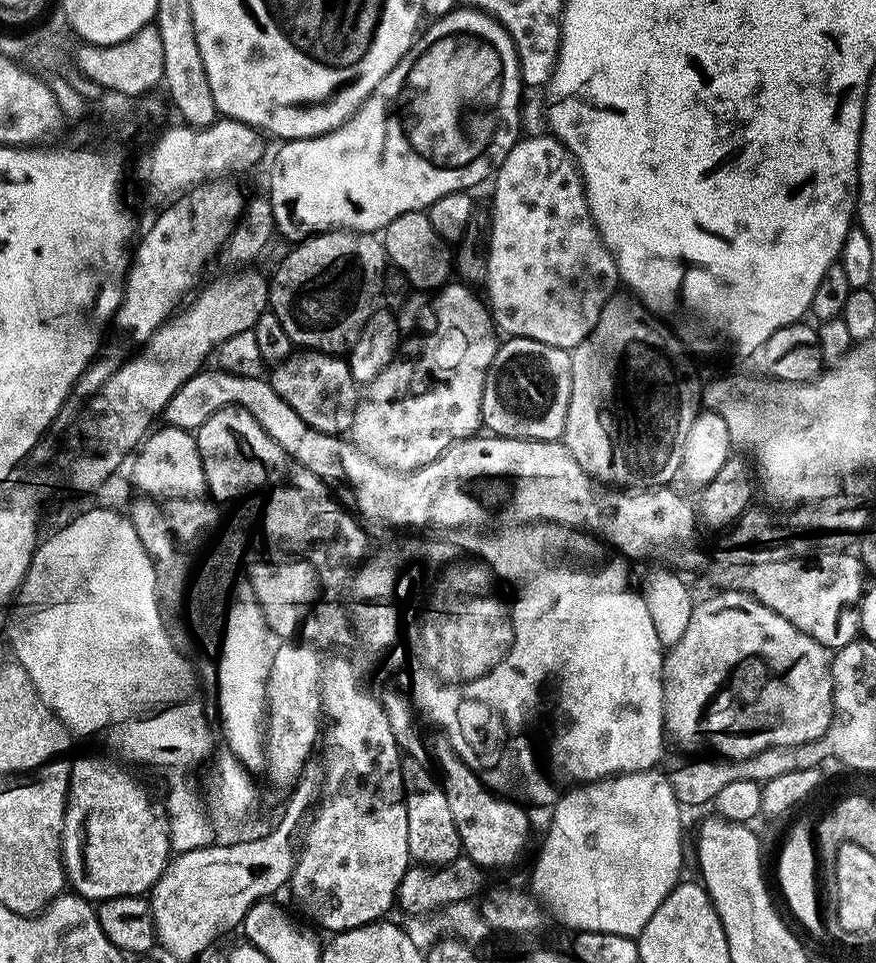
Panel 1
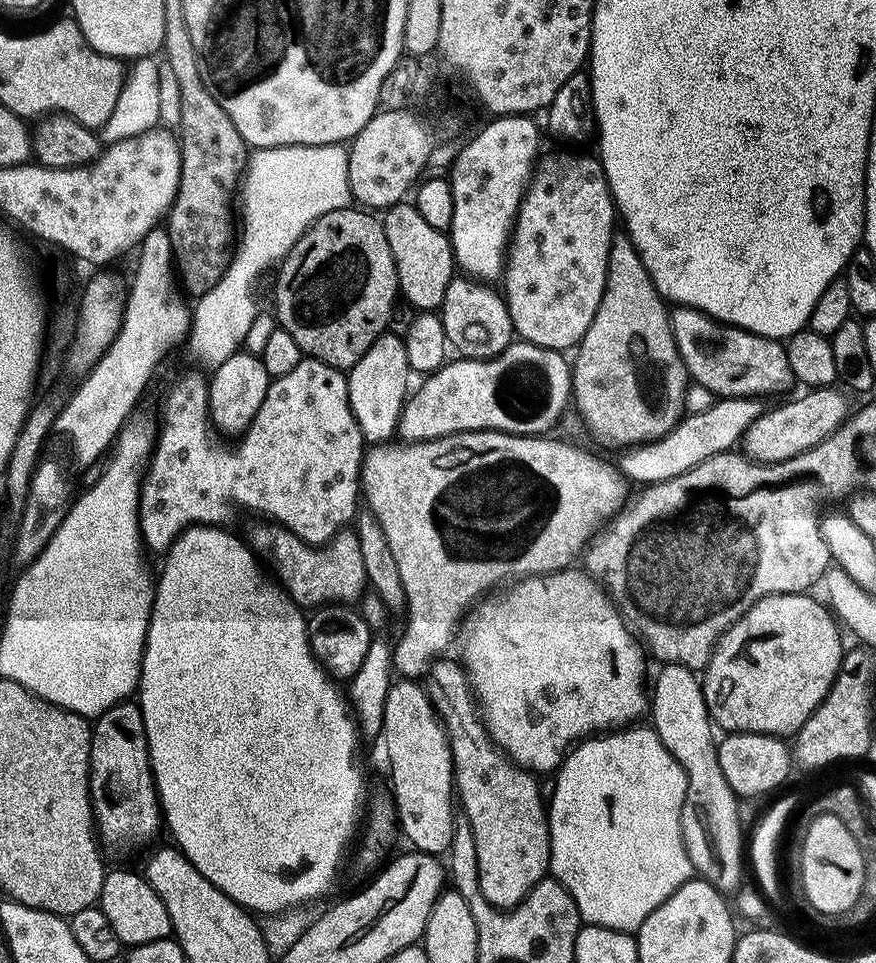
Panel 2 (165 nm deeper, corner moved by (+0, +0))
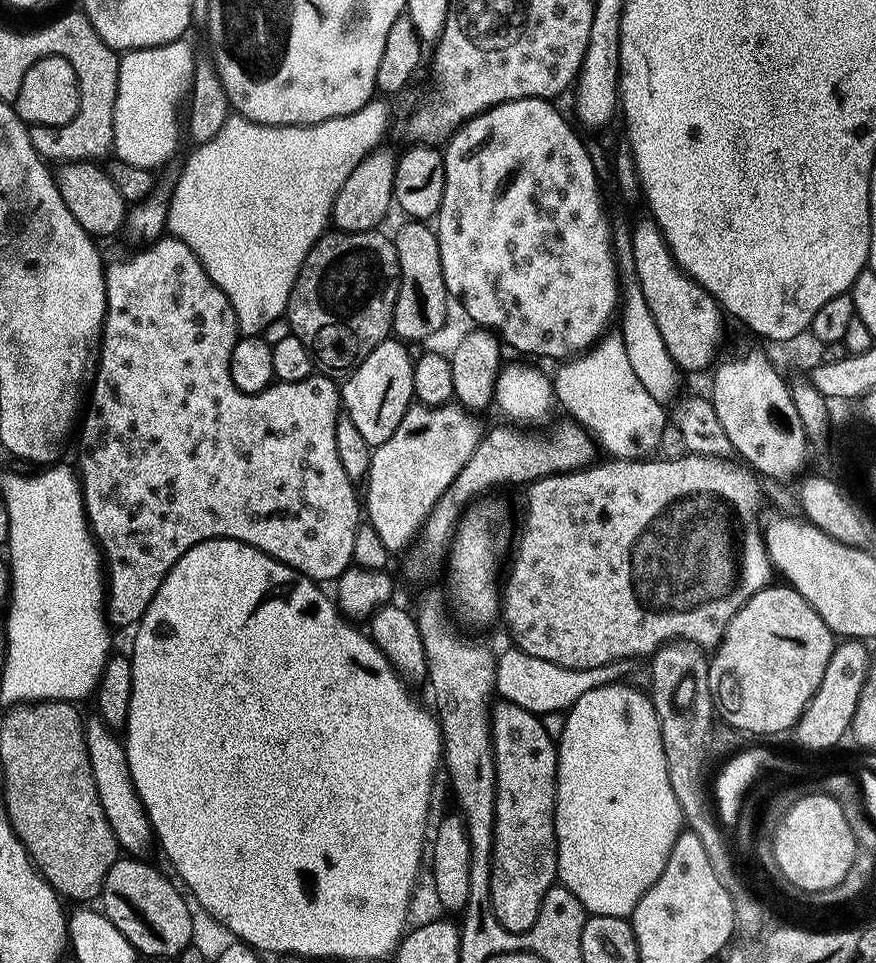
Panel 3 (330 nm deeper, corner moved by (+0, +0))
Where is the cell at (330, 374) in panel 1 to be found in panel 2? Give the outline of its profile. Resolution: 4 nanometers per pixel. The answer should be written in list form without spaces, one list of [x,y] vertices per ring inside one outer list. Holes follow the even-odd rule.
[[[301,358],[298,362],[298,366],[294,366],[294,370],[290,374],[286,374],[285,376],[277,376],[275,379],[271,381],[272,384],[268,389],[264,392],[264,401],[259,401],[258,407],[256,409],[256,416],[252,420],[252,424],[248,427],[248,431],[243,433],[242,438],[237,439],[235,442],[232,442],[232,445],[228,444],[219,444],[218,441],[212,437],[213,429],[210,427],[210,417],[208,415],[208,397],[210,395],[210,384],[206,379],[205,373],[203,371],[200,372],[188,372],[185,376],[180,376],[176,381],[172,384],[172,389],[168,392],[168,397],[164,400],[164,409],[161,410],[160,416],[158,415],[158,435],[156,438],[156,447],[153,448],[151,457],[148,461],[147,468],[144,469],[144,475],[140,481],[140,538],[143,544],[143,547],[147,549],[149,553],[152,552],[160,552],[159,554],[167,553],[168,549],[172,547],[172,543],[176,541],[177,537],[180,536],[181,532],[186,528],[190,528],[193,526],[216,526],[221,522],[220,520],[224,520],[228,516],[228,511],[231,508],[245,508],[248,512],[257,512],[257,517],[267,518],[269,521],[275,522],[277,524],[281,524],[284,528],[289,528],[291,532],[294,533],[298,538],[302,538],[308,544],[327,544],[328,541],[333,540],[339,532],[345,531],[353,523],[354,517],[357,515],[358,506],[356,506],[356,496],[358,500],[358,493],[362,488],[362,465],[366,459],[366,441],[363,434],[360,432],[360,427],[358,426],[358,422],[354,418],[354,414],[352,413],[352,407],[350,406],[350,398],[348,397],[348,377],[345,375],[341,369],[331,368],[330,366],[326,366],[326,362],[318,362],[317,360],[311,358]]]

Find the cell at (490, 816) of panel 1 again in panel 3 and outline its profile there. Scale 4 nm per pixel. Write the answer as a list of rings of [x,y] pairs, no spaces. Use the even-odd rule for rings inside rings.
[[[497,699],[490,709],[492,717],[492,753],[496,763],[496,813],[494,814],[494,850],[492,851],[492,873],[490,874],[490,898],[492,899],[492,909],[498,918],[498,922],[506,930],[511,932],[529,932],[535,924],[542,918],[540,912],[544,908],[544,899],[549,899],[554,885],[558,880],[556,870],[556,757],[558,755],[558,744],[548,733],[545,722],[539,715],[530,710],[516,706],[514,702],[504,699]]]

